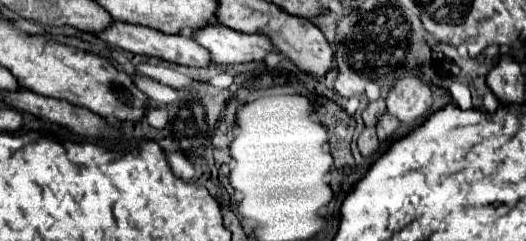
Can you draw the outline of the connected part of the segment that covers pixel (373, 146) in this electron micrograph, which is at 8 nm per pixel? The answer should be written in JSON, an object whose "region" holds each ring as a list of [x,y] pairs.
{"region":[[[366,126],[358,138],[358,148],[362,152],[362,156],[370,156],[372,152],[378,150],[378,134],[376,134],[376,128],[374,126]]]}

